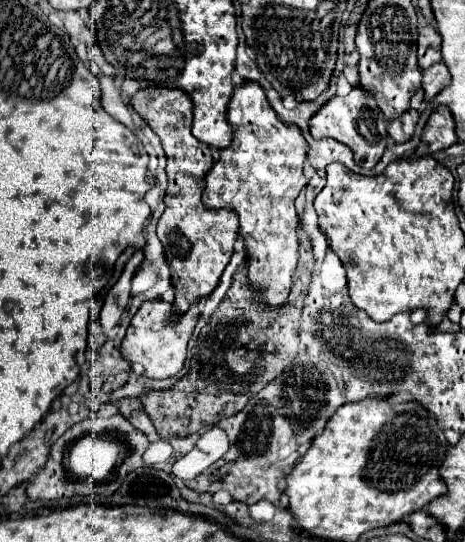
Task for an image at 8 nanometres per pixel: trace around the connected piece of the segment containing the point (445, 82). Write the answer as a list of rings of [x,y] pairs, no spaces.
[[[437,62],[429,70],[423,70],[425,98],[435,98],[445,86],[449,86],[449,68],[443,62]]]

